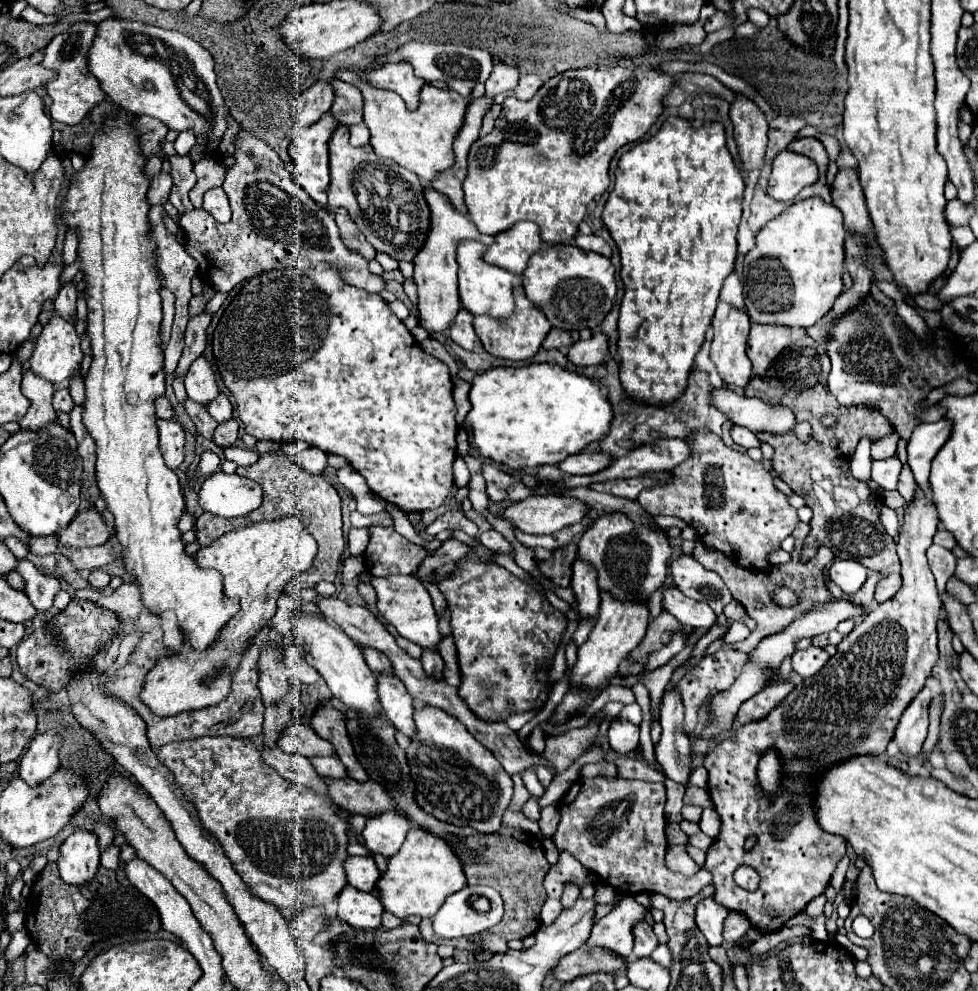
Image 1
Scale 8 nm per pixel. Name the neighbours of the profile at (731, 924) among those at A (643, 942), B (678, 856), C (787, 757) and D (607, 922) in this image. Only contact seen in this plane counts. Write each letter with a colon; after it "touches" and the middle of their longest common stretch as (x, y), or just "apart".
A: apart
B: apart
C: touches (743, 914)
D: apart

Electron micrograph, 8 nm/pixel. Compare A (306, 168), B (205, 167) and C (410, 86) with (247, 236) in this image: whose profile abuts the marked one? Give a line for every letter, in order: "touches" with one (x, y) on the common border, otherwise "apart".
A: touches (307, 192)
B: touches (225, 176)
C: apart

